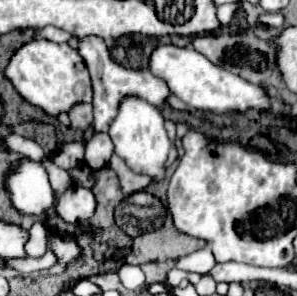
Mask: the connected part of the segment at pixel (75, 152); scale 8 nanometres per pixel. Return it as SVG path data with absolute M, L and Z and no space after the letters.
M73 142L73 144L63 144L55 154L53 154L53 162L59 166L59 168L65 168L65 170L71 170L75 166L79 166L83 162L83 148L85 142Z

